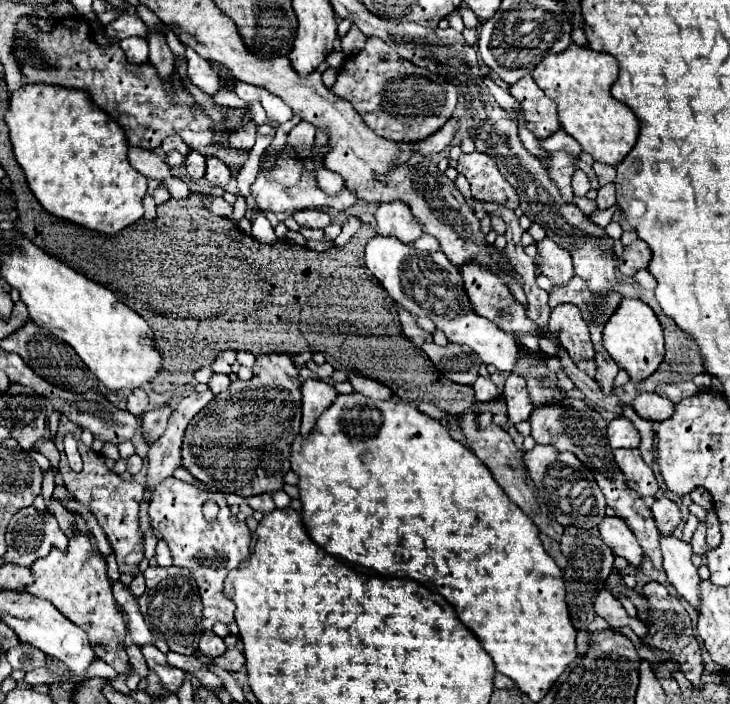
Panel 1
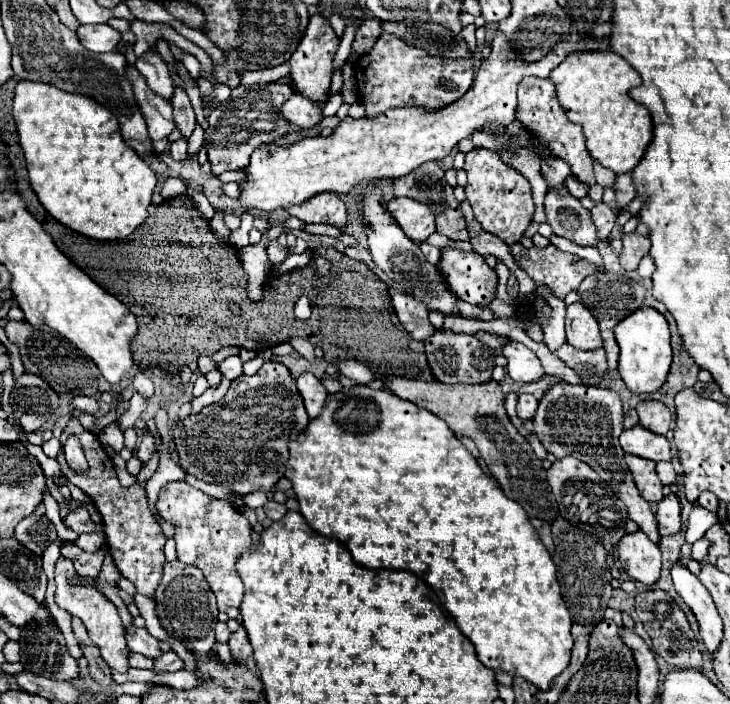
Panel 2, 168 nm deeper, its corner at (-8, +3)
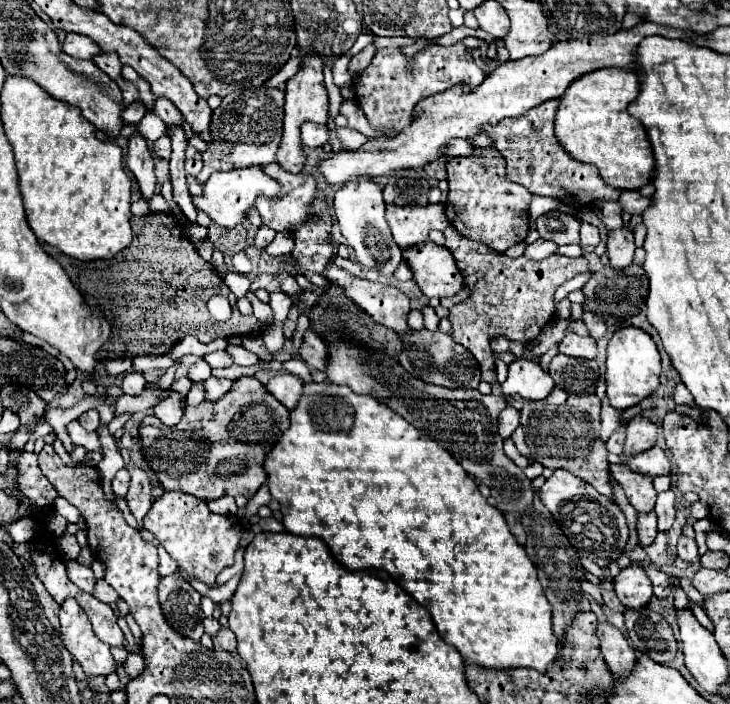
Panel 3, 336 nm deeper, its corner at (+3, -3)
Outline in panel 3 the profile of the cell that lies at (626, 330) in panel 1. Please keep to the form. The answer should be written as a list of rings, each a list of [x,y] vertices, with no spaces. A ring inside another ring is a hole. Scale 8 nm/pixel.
[[[621,328],[613,334],[607,346],[607,398],[617,410],[627,410],[637,406],[643,398],[651,396],[659,386],[661,376],[661,356],[651,340],[651,336],[639,328]]]

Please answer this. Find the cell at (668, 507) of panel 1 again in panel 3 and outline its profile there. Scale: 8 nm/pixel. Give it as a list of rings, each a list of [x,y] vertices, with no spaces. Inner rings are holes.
[[[655,512],[647,514],[637,514],[637,534],[639,534],[639,546],[649,546],[653,544],[657,536],[657,516]]]

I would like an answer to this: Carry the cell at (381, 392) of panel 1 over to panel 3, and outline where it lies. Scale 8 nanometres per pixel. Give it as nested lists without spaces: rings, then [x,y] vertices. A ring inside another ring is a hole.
[[[307,328],[305,334],[303,334],[303,344],[299,348],[299,356],[311,368],[325,370],[325,366],[327,366],[327,346],[311,328]]]

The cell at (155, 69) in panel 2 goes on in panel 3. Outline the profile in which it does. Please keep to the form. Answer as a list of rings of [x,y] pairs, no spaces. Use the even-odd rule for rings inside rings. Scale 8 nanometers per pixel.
[[[157,98],[157,102],[155,102],[155,114],[157,114],[167,126],[183,126],[183,116],[181,116],[181,112],[179,112],[167,98]]]

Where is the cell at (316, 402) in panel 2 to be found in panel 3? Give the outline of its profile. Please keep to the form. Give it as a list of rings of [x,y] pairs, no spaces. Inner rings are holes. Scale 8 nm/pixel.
[[[277,374],[265,384],[265,390],[273,394],[287,410],[293,410],[297,400],[301,398],[303,382],[293,374]]]

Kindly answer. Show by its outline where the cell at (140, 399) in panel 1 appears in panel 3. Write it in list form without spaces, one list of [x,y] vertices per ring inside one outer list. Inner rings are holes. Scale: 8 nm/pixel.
[[[129,372],[125,378],[123,378],[123,392],[125,394],[131,394],[131,396],[137,396],[137,394],[141,394],[143,392],[143,388],[145,388],[145,378],[143,378],[143,374],[141,372]]]

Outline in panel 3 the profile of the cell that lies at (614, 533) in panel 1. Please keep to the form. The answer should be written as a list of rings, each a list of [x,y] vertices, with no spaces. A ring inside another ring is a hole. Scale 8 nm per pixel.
[[[633,562],[629,568],[619,572],[619,576],[615,578],[615,594],[619,602],[631,610],[641,610],[643,606],[649,604],[653,588],[649,576],[643,572],[643,568],[637,562]]]

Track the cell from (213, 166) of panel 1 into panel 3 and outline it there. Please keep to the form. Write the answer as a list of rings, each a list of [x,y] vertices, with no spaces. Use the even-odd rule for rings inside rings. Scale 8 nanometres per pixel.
[[[249,86],[229,94],[221,102],[221,106],[213,110],[211,120],[213,144],[209,144],[209,150],[203,154],[203,170],[197,174],[197,182],[205,184],[211,178],[211,174],[221,170],[275,162],[275,154],[279,150],[283,132],[283,102],[285,92],[271,86],[259,86],[259,88]],[[247,140],[259,140],[259,146]]]

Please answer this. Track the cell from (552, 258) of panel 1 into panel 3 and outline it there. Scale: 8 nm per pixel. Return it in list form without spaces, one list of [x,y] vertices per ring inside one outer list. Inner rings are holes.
[[[453,226],[445,228],[443,234],[445,246],[453,254],[461,274],[465,274],[465,286],[469,288],[469,298],[449,310],[451,336],[457,344],[465,346],[475,356],[481,368],[481,378],[489,384],[495,384],[497,372],[491,340],[503,336],[507,340],[517,340],[523,344],[533,342],[553,320],[555,290],[573,276],[587,272],[589,262],[585,256],[567,258],[561,254],[553,254],[541,262],[529,260],[525,256],[509,258],[505,254],[489,250],[479,242],[463,238]]]

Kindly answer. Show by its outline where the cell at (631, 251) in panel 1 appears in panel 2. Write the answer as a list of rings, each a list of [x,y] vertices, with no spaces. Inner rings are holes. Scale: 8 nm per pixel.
[[[632,232],[632,234],[624,234],[622,242],[624,246],[620,252],[620,264],[624,270],[636,270],[642,256],[646,256],[650,250],[650,240],[646,236],[638,236]]]

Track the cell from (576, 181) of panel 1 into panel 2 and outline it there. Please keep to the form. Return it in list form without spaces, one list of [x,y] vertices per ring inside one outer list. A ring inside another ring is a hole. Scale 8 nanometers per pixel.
[[[528,76],[528,80],[522,80],[520,82],[520,88],[518,88],[518,116],[522,120],[522,124],[532,132],[532,134],[538,134],[544,142],[546,148],[552,150],[554,156],[566,160],[572,168],[572,174],[592,186],[596,184],[594,180],[594,172],[592,172],[592,158],[584,146],[584,136],[582,136],[582,128],[576,126],[574,122],[568,120],[564,108],[560,106],[558,98],[556,98],[556,90],[554,90],[554,84],[548,80],[548,78],[536,78],[536,76]]]

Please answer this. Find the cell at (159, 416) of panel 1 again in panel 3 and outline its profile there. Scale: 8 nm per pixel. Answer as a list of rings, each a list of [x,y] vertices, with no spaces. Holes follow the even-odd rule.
[[[133,464],[125,466],[131,474],[131,486],[129,492],[125,496],[127,506],[131,510],[131,514],[135,516],[138,522],[138,529],[144,529],[142,520],[143,516],[149,512],[151,508],[151,484],[149,484],[149,472],[141,470]]]

